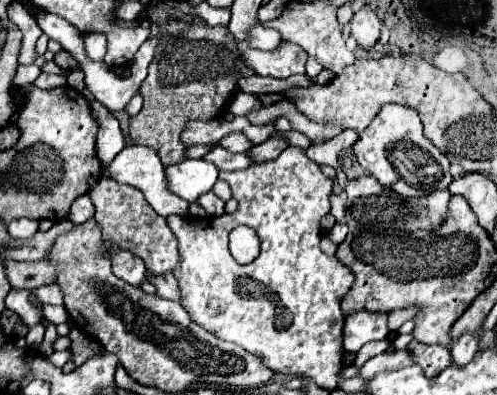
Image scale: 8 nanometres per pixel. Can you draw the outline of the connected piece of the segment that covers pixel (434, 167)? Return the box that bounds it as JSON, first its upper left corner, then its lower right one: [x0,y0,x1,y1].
[352,103,452,197]

